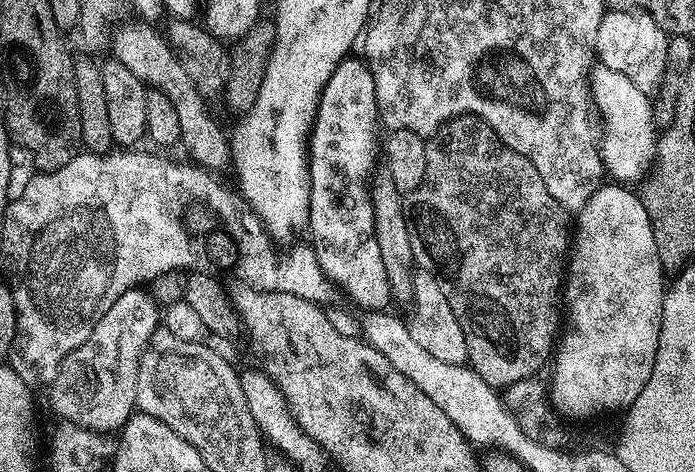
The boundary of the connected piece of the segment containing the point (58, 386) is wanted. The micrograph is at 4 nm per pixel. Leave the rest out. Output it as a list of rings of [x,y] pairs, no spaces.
[[[137,286],[126,290],[102,318],[94,326],[90,338],[78,346],[62,362],[58,370],[58,378],[50,386],[52,392],[52,408],[58,415],[64,416],[65,421],[73,424],[82,424],[93,428],[98,432],[109,433],[111,430],[118,430],[123,427],[130,417],[137,411],[136,395],[138,394],[138,366],[144,353],[144,347],[150,342],[154,330],[161,323],[162,312],[158,307],[155,297],[151,291],[142,290]]]

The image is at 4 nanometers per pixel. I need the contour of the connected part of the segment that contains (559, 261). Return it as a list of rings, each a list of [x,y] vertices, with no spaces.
[[[455,116],[453,120],[447,120],[433,136],[427,137],[426,174],[418,187],[404,196],[404,217],[406,230],[410,230],[410,246],[414,249],[417,269],[430,273],[442,294],[446,294],[446,302],[450,302],[450,310],[454,310],[454,318],[458,318],[462,334],[466,334],[468,364],[482,378],[482,382],[503,390],[514,382],[522,382],[522,378],[536,376],[547,360],[549,363],[562,328],[562,289],[566,283],[566,261],[570,256],[570,213],[556,201],[550,190],[546,190],[546,182],[542,182],[542,174],[534,170],[534,162],[518,154],[518,150],[510,150],[510,146],[500,141],[496,131],[485,120],[476,116]]]

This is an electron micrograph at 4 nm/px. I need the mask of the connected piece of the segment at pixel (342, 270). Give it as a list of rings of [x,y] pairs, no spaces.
[[[352,59],[343,60],[330,74],[316,106],[316,117],[308,137],[308,178],[312,181],[312,193],[308,196],[306,224],[312,227],[310,244],[316,251],[325,277],[348,289],[349,294],[367,309],[384,310],[392,300],[392,291],[386,278],[386,265],[382,262],[382,250],[378,248],[372,188],[368,184],[382,156],[382,121],[376,101],[374,74],[363,59]]]

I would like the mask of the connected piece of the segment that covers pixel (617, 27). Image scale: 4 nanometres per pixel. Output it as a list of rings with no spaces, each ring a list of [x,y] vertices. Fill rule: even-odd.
[[[605,11],[602,26],[598,26],[596,55],[599,63],[618,74],[626,74],[638,86],[638,90],[652,94],[664,80],[668,67],[669,33],[659,28],[652,16],[645,12]]]

